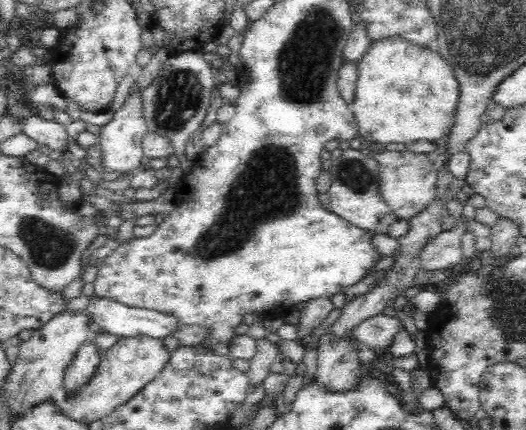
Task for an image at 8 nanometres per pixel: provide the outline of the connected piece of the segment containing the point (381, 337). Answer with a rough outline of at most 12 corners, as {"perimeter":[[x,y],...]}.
{"perimeter":[[395,315],[365,319],[355,339],[368,348],[389,347],[406,327]]}

